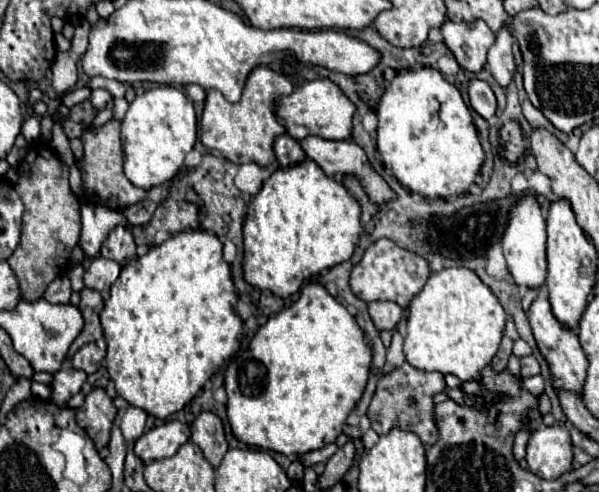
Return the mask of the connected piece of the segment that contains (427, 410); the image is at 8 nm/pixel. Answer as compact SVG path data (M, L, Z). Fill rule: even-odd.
M404 363L390 375L382 375L368 409L372 429L378 435L386 435L394 427L400 427L404 431L414 431L426 447L432 447L438 441L438 427L434 423L434 395L442 393L444 389L446 383L442 373L418 371L410 363Z

